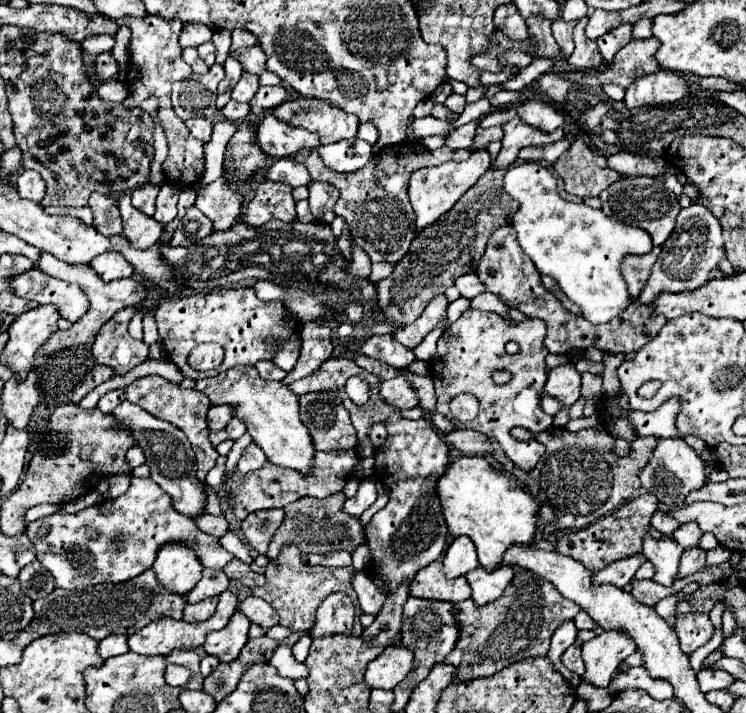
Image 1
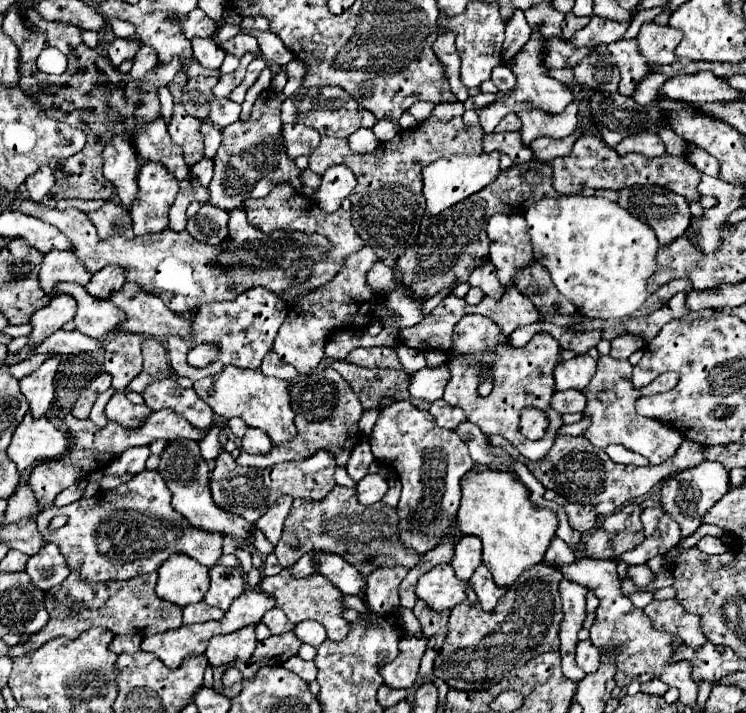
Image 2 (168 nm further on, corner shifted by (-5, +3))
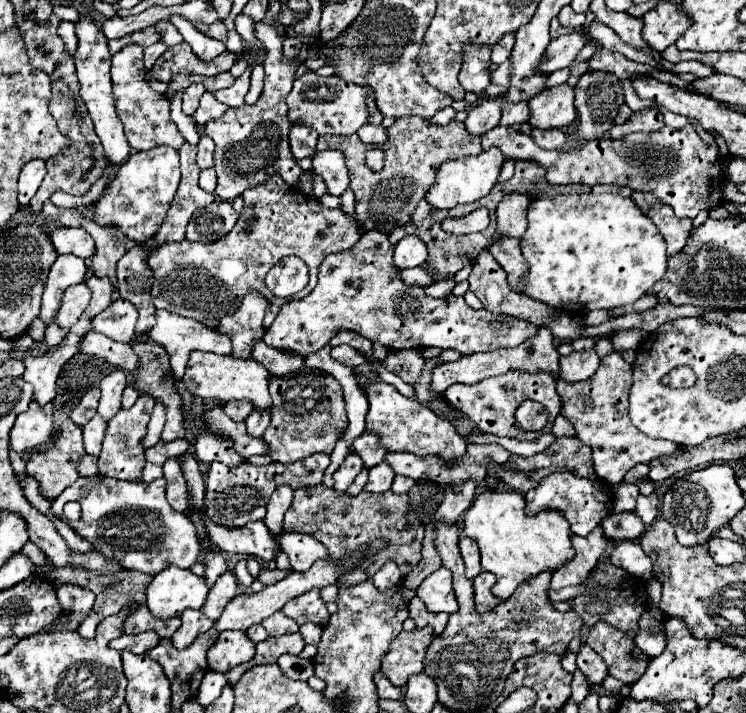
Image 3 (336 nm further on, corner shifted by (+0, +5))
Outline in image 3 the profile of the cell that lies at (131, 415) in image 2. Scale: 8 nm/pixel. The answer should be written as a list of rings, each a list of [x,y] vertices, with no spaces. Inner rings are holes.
[[[141,394],[139,400],[135,402],[135,406],[131,408],[121,408],[111,422],[107,424],[107,434],[103,440],[103,448],[99,454],[99,472],[103,476],[111,476],[117,480],[129,480],[129,482],[139,482],[141,480],[141,472],[147,464],[145,460],[145,448],[143,448],[143,438],[147,434],[147,424],[149,424],[149,416],[151,410],[155,406],[155,400],[147,394]]]

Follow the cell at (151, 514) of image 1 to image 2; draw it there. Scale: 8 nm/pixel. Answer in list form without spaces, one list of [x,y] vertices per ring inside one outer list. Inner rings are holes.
[[[140,472],[136,474],[130,482],[120,484],[118,488],[112,490],[100,490],[96,496],[88,500],[76,500],[68,506],[62,508],[46,508],[38,514],[38,530],[44,538],[44,542],[54,542],[62,556],[68,562],[68,568],[72,572],[80,572],[80,580],[88,582],[106,582],[106,580],[128,580],[132,576],[142,576],[148,572],[156,572],[164,560],[168,560],[170,554],[182,552],[188,554],[190,558],[198,560],[204,566],[214,566],[218,558],[222,556],[222,536],[216,536],[214,532],[200,532],[200,528],[192,528],[184,516],[180,516],[172,506],[170,506],[170,490],[162,476],[158,472]],[[54,516],[66,516],[68,522],[58,528],[56,532],[48,530],[48,522]]]

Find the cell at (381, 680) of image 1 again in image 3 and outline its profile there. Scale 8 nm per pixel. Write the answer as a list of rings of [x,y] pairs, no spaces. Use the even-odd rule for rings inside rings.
[[[415,628],[411,632],[401,632],[383,656],[381,672],[391,680],[393,686],[405,686],[411,674],[423,672],[423,658],[427,646],[433,642],[431,628]]]

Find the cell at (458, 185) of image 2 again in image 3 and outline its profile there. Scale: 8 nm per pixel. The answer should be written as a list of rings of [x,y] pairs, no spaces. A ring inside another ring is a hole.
[[[491,148],[489,152],[481,152],[479,156],[457,158],[457,160],[445,162],[437,172],[435,186],[431,186],[431,190],[427,192],[427,202],[439,210],[451,210],[457,204],[471,204],[471,202],[481,200],[495,186],[503,162],[505,158],[499,148]]]

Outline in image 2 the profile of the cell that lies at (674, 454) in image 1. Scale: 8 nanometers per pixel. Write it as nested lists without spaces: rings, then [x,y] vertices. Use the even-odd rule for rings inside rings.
[[[704,460],[700,466],[694,468],[686,468],[682,472],[674,472],[670,478],[686,478],[684,482],[678,480],[678,484],[662,484],[662,508],[680,524],[682,536],[690,536],[696,532],[696,528],[700,526],[700,518],[708,508],[712,508],[712,504],[716,504],[728,490],[730,490],[730,482],[728,482],[728,472],[722,468],[722,464]]]

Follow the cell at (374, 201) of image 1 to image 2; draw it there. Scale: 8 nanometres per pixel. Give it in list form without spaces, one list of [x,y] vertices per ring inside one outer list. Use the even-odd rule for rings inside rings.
[[[431,115],[422,126],[402,130],[390,142],[380,142],[370,154],[352,152],[342,138],[322,136],[320,146],[310,154],[310,168],[314,172],[324,172],[330,166],[342,164],[354,172],[358,184],[350,194],[352,224],[360,238],[372,246],[376,256],[384,264],[394,266],[396,260],[408,250],[412,240],[416,240],[420,220],[426,212],[420,176],[422,168],[452,154],[482,154],[482,128],[474,126],[464,130],[461,117],[444,122]]]

